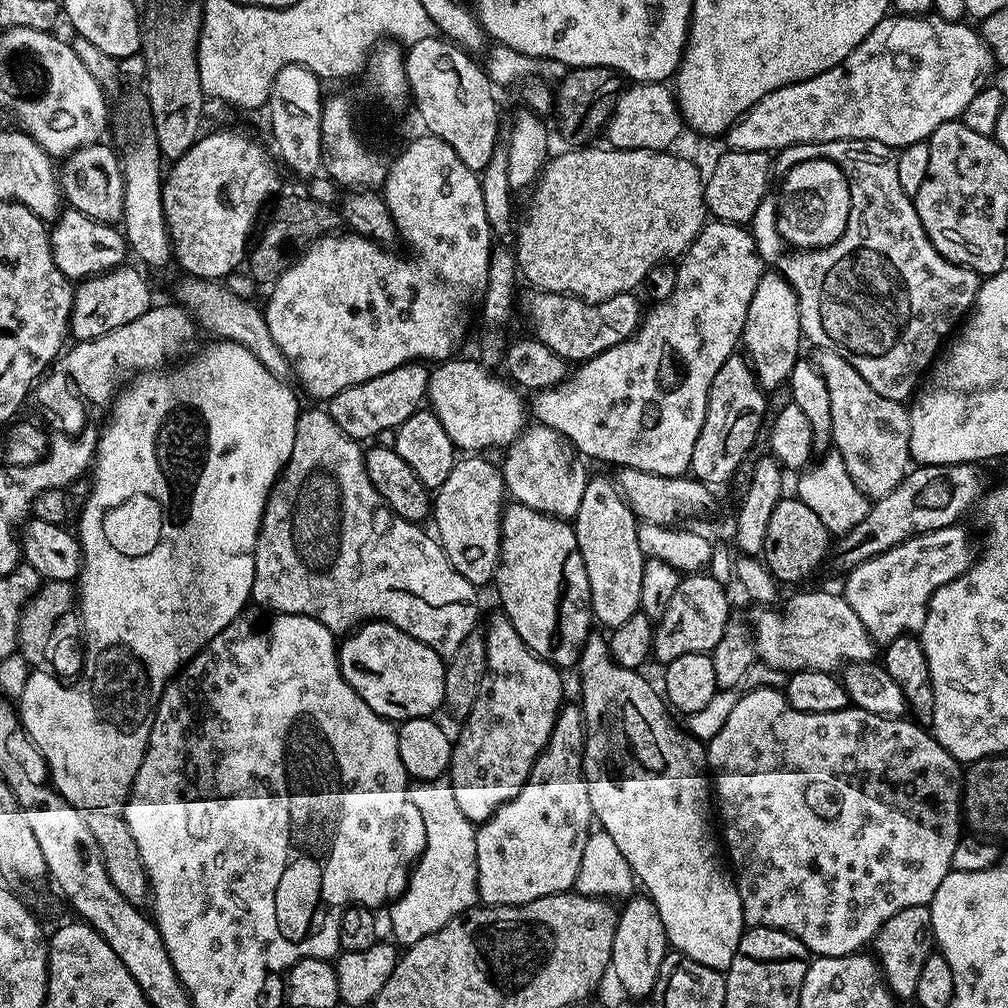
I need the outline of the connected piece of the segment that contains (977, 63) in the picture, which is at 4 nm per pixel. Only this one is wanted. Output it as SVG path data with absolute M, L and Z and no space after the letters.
M899 14L885 16L884 20L878 22L878 26L874 26L874 30L870 30L870 34L866 39L841 64L835 64L830 70L826 70L809 80L803 80L797 84L787 84L778 90L768 92L766 98L759 100L747 114L741 116L728 129L726 133L727 147L733 152L777 154L776 152L782 151L783 148L796 148L799 144L807 146L810 144L825 144L835 140L873 140L874 142L882 142L887 148L893 150L901 150L910 147L912 143L927 141L928 137L934 134L934 130L938 130L938 126L942 126L951 120L959 121L963 117L966 106L970 106L970 98L974 98L974 94L978 91L978 86L985 83L984 75L991 68L994 68L992 51L988 49L988 44L980 37L979 31L975 27L967 28L966 25L967 23L964 22L939 18L921 18L919 16L902 16Z

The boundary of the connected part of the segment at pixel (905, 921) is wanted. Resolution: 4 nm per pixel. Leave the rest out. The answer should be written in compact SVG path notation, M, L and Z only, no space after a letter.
M923 904L906 906L906 910L898 910L898 914L894 914L894 918L890 918L878 930L874 947L875 959L886 977L893 997L900 1002L911 1001L918 990L918 978L922 978L922 966L926 966L926 958L934 952L931 907Z

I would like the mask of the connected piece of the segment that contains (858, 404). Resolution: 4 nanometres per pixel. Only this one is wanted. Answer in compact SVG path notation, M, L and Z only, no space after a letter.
M827 350L815 353L814 363L816 369L822 374L826 388L830 390L830 418L832 419L832 442L835 451L839 452L854 486L867 496L869 501L875 502L886 498L896 487L907 478L914 461L910 450L910 418L909 409L901 401L882 398L878 390L870 387L870 382L850 366L842 354L834 354Z

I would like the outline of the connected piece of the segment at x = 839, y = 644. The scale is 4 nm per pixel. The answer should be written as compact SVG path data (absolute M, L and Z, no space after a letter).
M800 592L788 600L789 608L779 612L776 606L760 606L751 614L751 628L755 632L756 654L759 663L772 667L774 670L787 674L793 672L819 672L835 673L849 664L866 664L877 655L878 648L872 636L862 626L858 614L850 610L850 602L844 600L843 595L832 592Z

